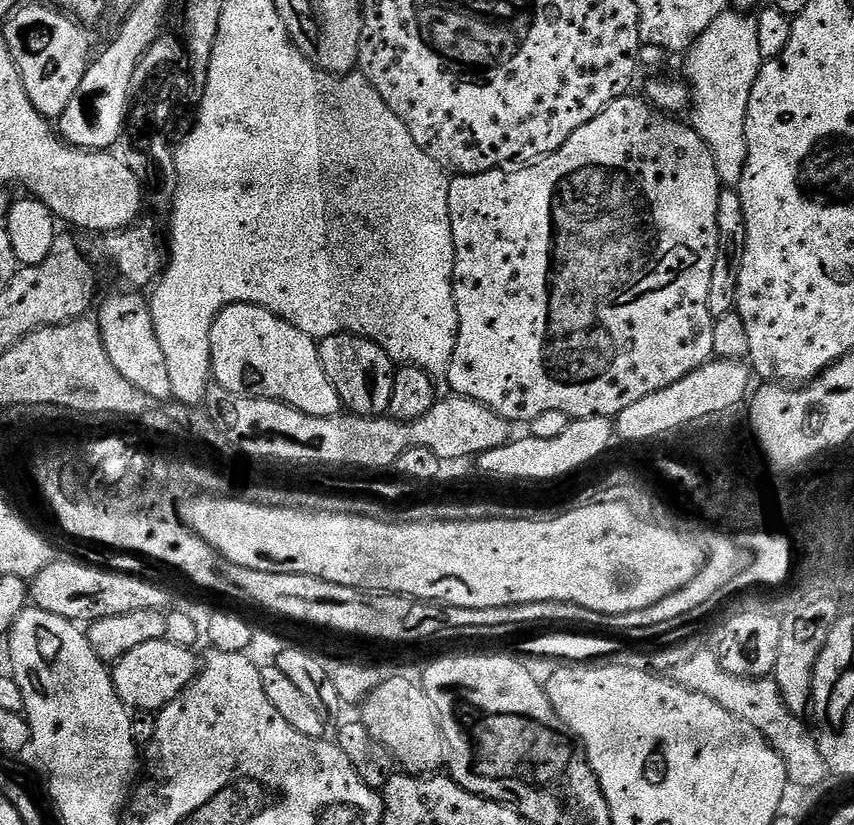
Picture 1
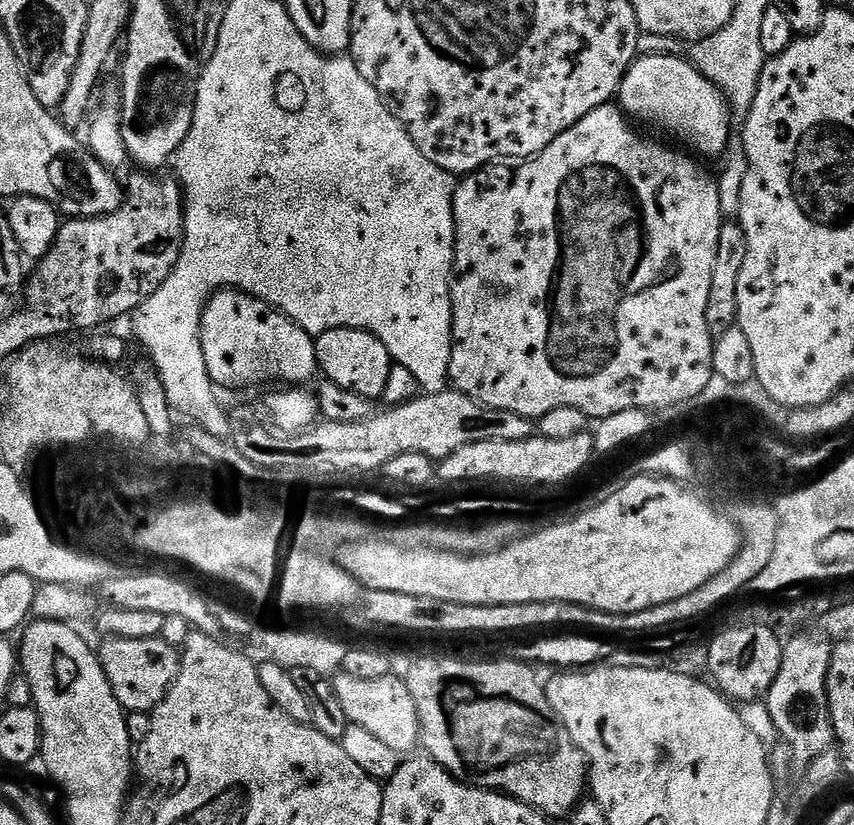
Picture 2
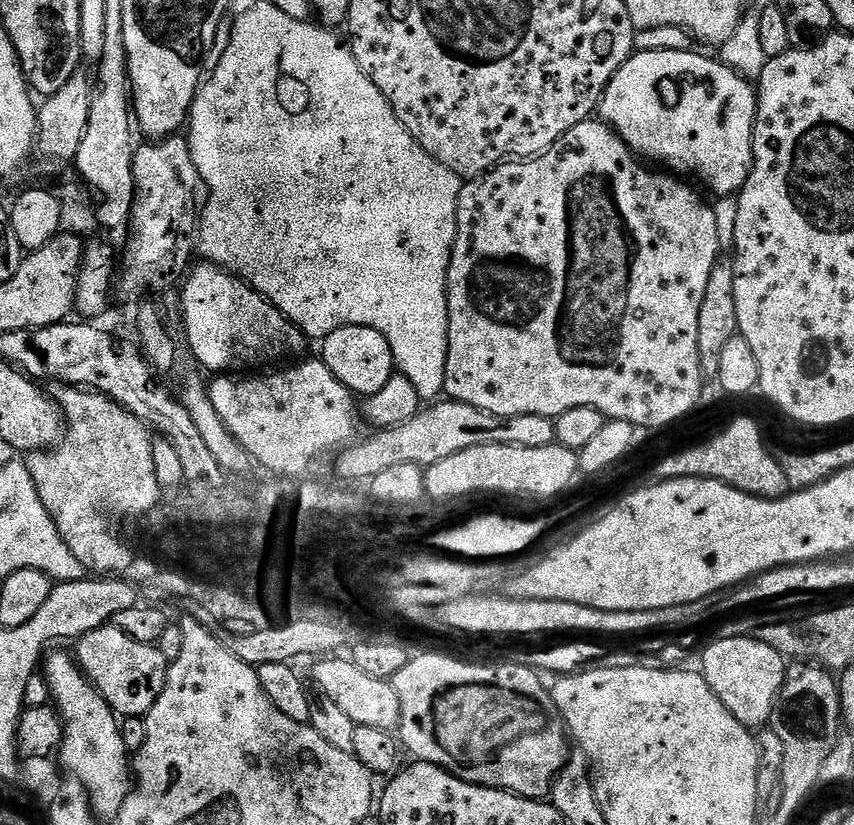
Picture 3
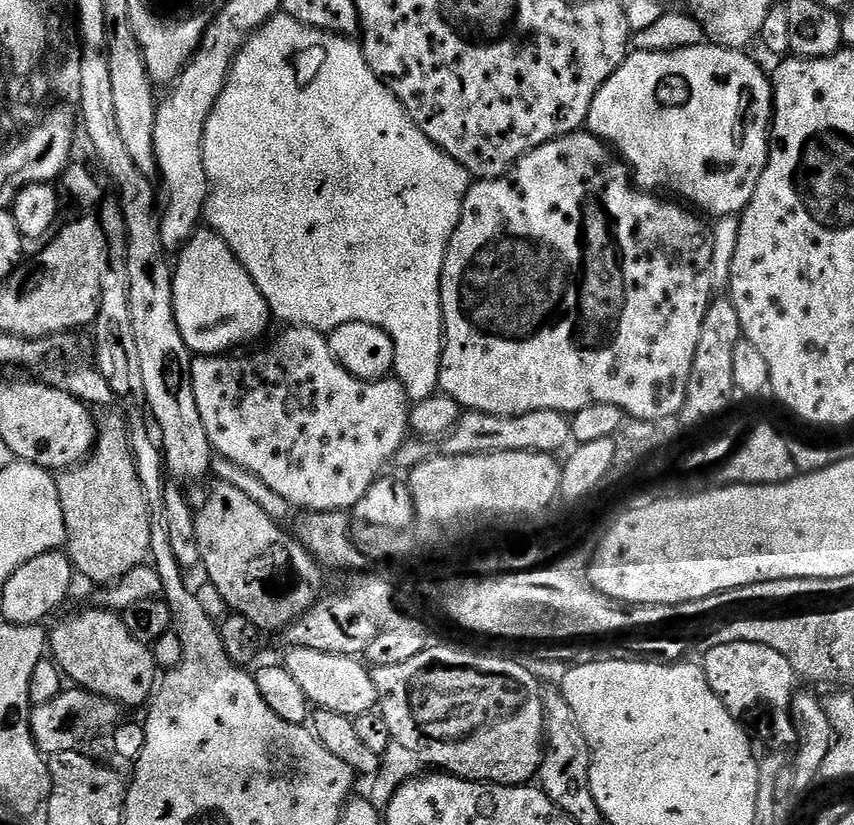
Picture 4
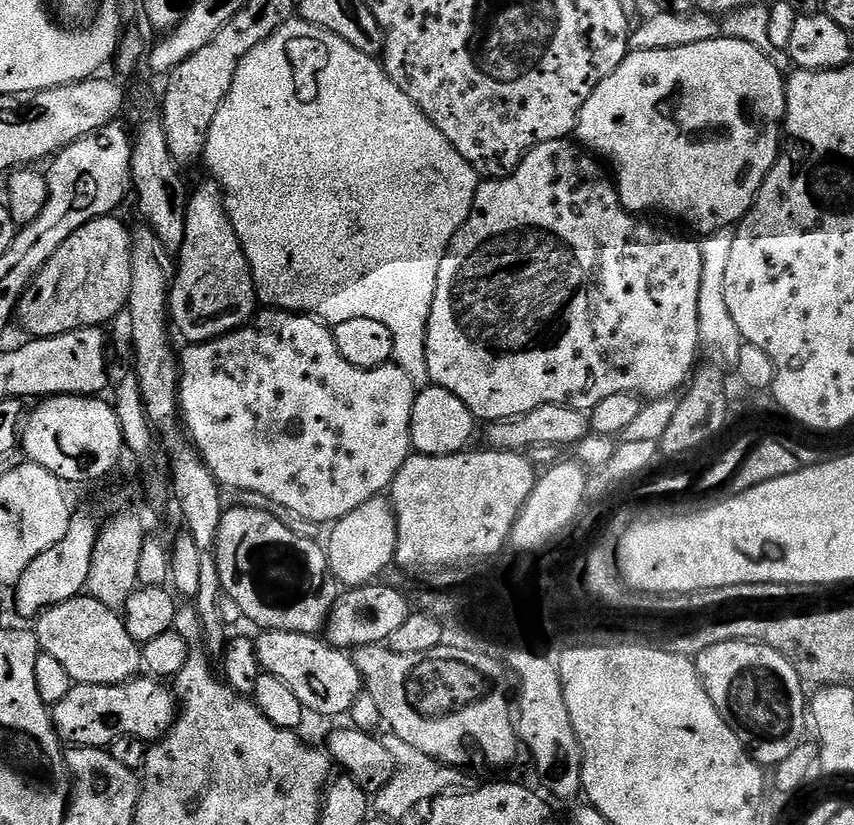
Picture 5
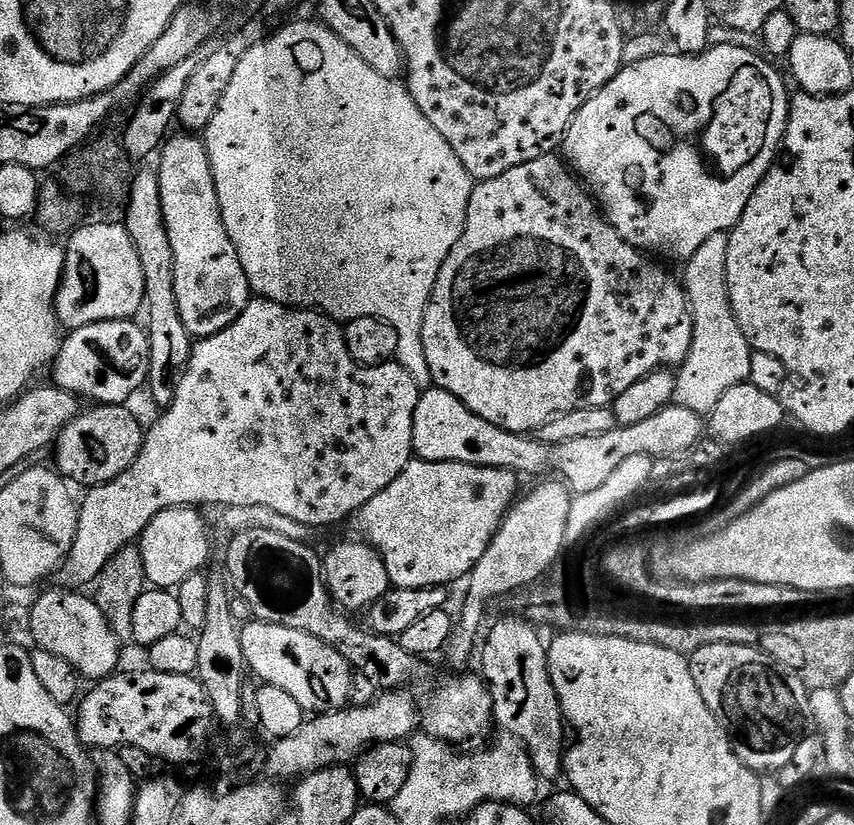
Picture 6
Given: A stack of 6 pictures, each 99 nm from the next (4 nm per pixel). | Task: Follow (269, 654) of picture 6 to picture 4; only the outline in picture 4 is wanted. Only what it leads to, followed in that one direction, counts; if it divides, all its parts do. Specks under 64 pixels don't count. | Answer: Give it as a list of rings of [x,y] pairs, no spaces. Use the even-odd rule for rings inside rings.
[[[294,648],[287,653],[286,667],[294,674],[298,684],[317,709],[325,712],[337,712],[349,718],[371,713],[377,707],[378,697],[372,681],[371,671],[363,668],[355,656],[322,654],[322,650]]]

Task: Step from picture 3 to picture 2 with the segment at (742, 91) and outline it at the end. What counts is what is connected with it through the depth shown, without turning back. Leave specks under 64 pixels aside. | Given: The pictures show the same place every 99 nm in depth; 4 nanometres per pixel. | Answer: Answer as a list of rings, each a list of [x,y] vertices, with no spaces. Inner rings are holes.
[[[641,55],[624,75],[618,93],[618,104],[633,121],[645,120],[648,124],[657,124],[658,127],[681,136],[697,157],[720,158],[728,151],[728,142],[733,135],[728,102],[687,59]]]

